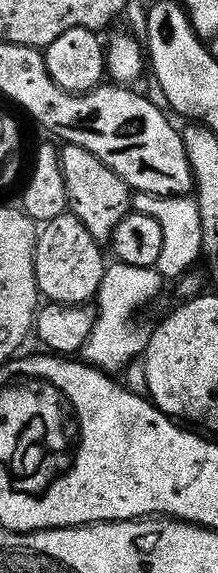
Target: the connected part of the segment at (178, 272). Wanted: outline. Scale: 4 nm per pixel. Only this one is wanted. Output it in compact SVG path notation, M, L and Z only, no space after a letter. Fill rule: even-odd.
M138 192L132 200L132 210L153 217L161 226L162 241L160 256L155 267L138 267L125 265L118 261L106 264L100 285L95 291L94 302L97 304L95 323L88 339L81 350L82 362L108 373L116 373L131 363L131 358L142 356L147 350L148 332L135 331L135 314L139 307L151 303L159 295L163 287L163 279L158 271L167 279L181 276L195 261L200 258L202 247L200 211L192 196L151 195Z

